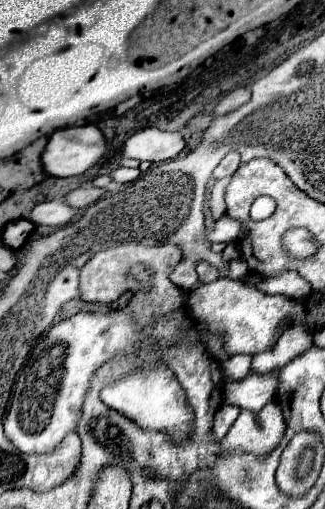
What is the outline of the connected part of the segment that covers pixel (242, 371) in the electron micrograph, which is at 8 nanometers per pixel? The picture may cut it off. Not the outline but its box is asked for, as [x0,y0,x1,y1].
[223,356,251,380]

